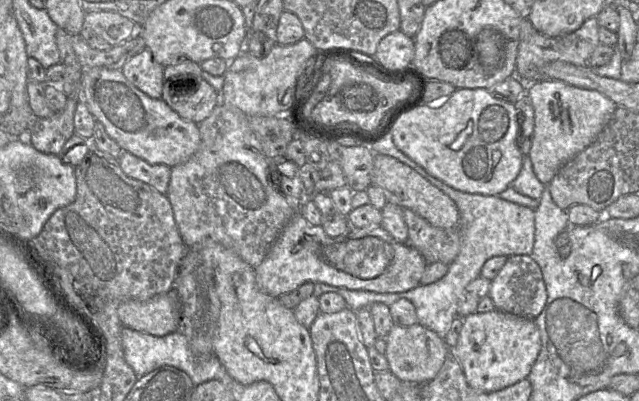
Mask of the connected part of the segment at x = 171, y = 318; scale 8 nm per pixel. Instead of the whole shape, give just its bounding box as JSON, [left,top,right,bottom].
[118,288,181,336]

